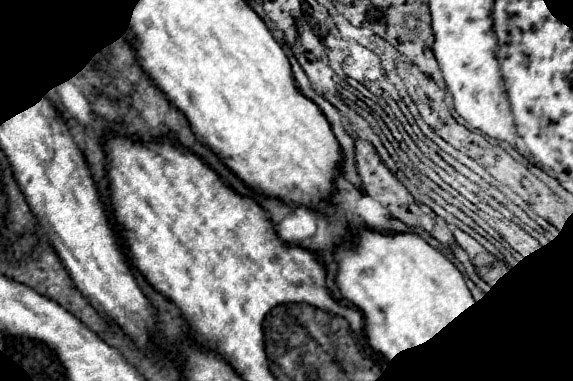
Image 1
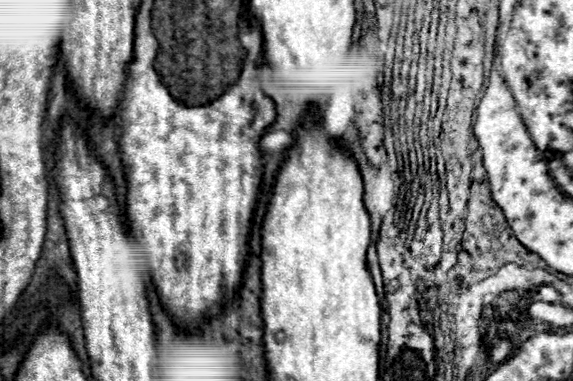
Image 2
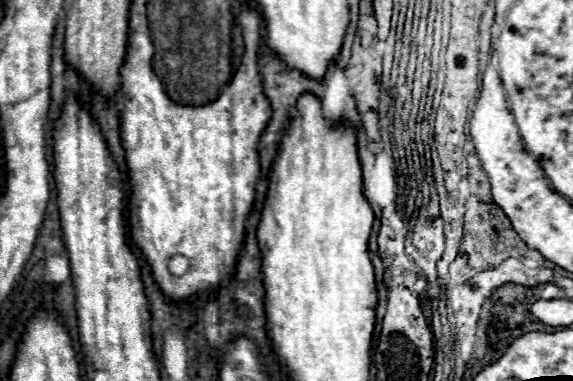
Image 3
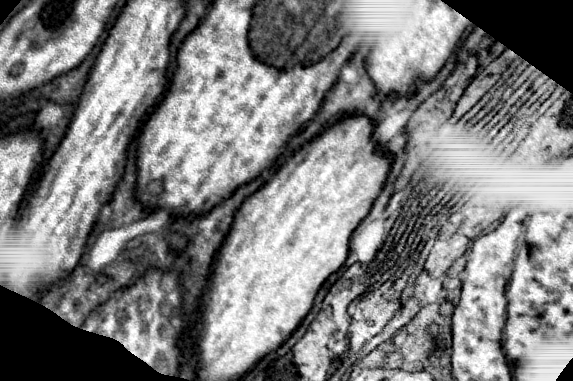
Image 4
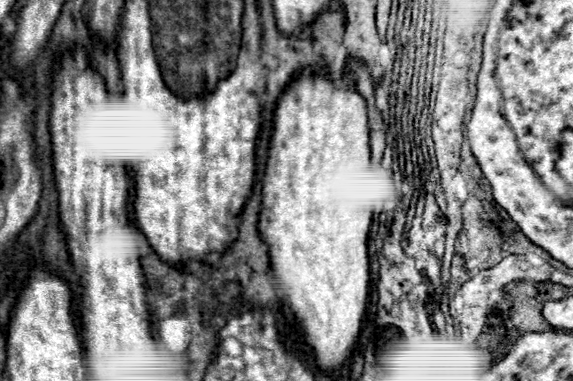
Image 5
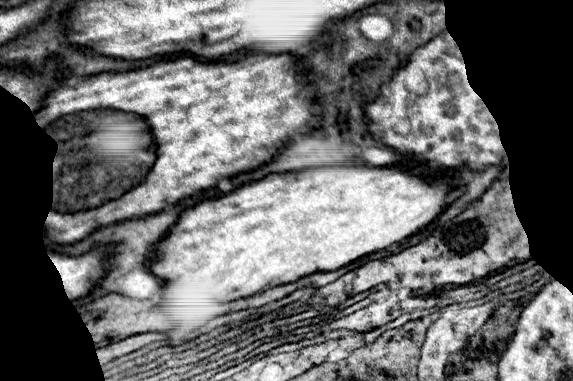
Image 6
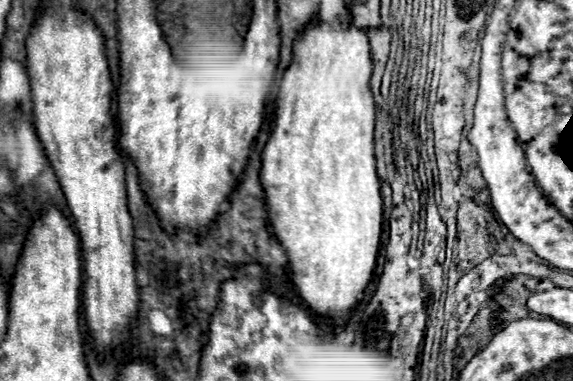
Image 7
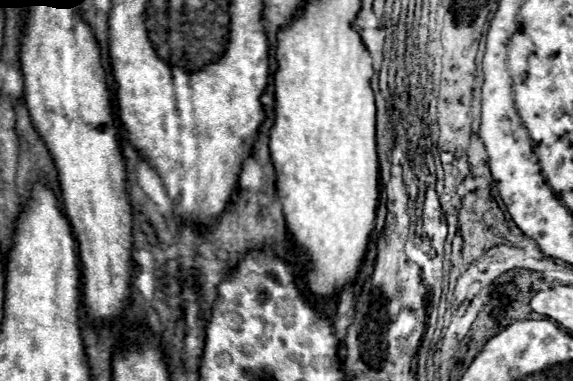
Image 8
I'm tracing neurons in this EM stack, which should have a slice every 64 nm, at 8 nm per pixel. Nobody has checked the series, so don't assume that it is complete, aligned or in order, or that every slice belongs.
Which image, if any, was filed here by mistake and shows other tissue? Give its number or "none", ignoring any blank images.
none

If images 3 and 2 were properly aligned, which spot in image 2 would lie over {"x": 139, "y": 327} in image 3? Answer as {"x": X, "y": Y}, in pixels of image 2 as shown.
{"x": 142, "y": 326}

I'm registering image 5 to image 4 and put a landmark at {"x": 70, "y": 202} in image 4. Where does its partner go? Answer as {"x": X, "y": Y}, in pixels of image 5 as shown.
{"x": 120, "y": 322}

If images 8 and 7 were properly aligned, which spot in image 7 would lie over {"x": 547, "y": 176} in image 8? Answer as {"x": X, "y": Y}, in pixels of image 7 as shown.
{"x": 537, "y": 177}

